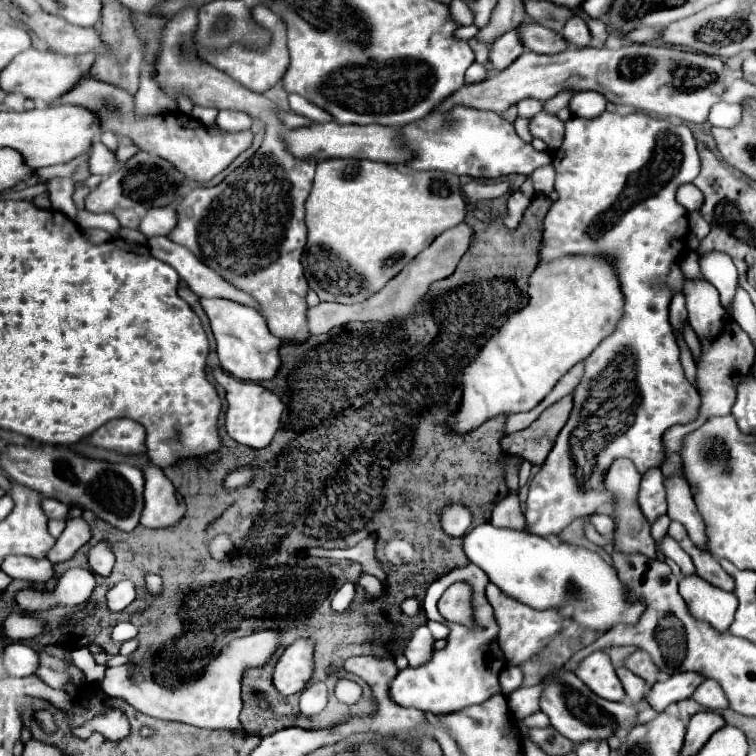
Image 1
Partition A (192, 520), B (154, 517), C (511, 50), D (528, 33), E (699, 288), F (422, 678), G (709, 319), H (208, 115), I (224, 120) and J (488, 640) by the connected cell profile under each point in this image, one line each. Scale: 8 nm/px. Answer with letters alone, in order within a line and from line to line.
A
B
C
D
E G
F J
H
I

